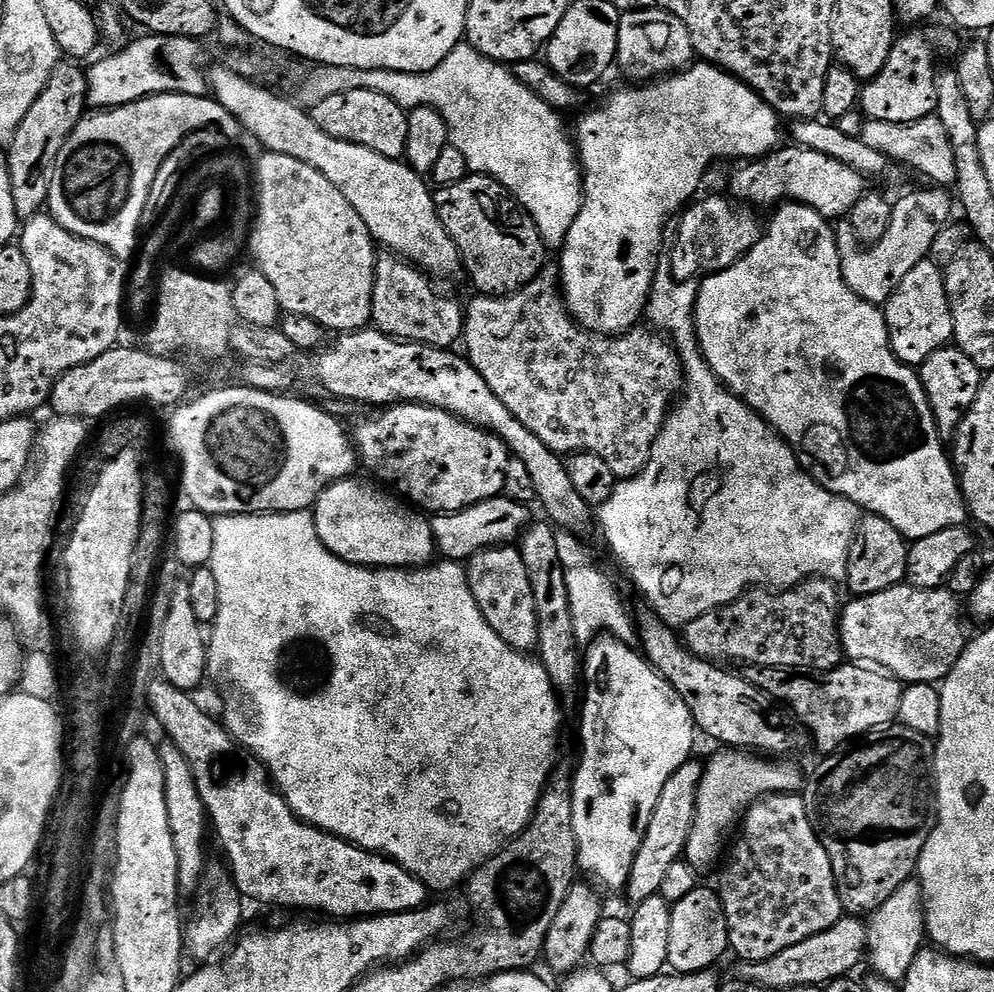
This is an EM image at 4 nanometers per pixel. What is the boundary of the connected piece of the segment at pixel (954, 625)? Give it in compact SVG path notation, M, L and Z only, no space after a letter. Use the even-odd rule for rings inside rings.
M905 582L890 590L882 590L882 594L857 596L849 601L849 604L847 601L843 605L840 614L840 644L844 647L845 657L865 666L875 666L888 675L895 676L905 686L939 685L950 674L950 670L960 660L964 647L968 645L970 631L968 632L965 605L961 597L949 592L947 587L926 590Z

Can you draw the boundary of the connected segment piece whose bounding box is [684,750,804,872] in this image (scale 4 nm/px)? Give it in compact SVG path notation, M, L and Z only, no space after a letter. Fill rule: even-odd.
M720 750L705 765L702 782L696 792L695 820L691 826L685 859L697 871L719 863L724 840L732 826L757 800L771 794L792 794L801 789L804 776L790 760L770 761L740 750Z

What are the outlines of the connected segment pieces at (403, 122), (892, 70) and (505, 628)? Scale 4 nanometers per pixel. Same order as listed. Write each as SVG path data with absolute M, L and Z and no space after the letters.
M346 90L346 94L333 94L331 98L318 102L318 106L310 110L310 115L326 134L334 138L366 146L366 150L374 150L391 160L404 156L408 112L398 106L398 102L386 98L386 94L374 94L374 90Z
M908 30L905 36L904 33L897 35L890 58L882 66L882 74L863 85L859 107L867 119L878 122L913 124L925 120L936 111L937 75L935 46L924 44L920 30Z
M516 546L486 548L467 561L466 571L470 594L482 610L482 618L516 652L531 653L538 642L538 614L534 614L534 590L530 590L530 578L526 574L526 562L522 562Z

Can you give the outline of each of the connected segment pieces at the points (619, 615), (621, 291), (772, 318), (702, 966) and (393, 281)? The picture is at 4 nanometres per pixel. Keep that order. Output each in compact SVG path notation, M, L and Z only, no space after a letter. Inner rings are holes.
M561 531L558 535L558 554L562 566L568 573L568 589L570 590L570 606L574 618L574 634L576 642L581 646L587 646L601 634L611 634L617 639L628 642L634 636L634 620L628 617L612 580L604 572L599 572L592 565L588 552L576 541L573 533Z
M703 62L693 63L678 72L663 78L657 78L651 82L641 83L639 86L628 86L632 88L620 88L601 108L592 108L576 124L574 128L574 143L578 153L578 159L582 169L584 182L584 204L580 208L578 218L574 218L574 226L570 226L568 237L564 239L563 248L559 249L560 268L558 267L558 279L562 289L564 307L572 315L580 327L587 332L596 332L600 336L623 336L631 332L633 328L641 323L648 307L648 297L652 294L652 281L654 269L657 267L656 255L660 252L660 243L664 240L664 227L672 215L675 217L685 206L691 205L697 199L696 191L704 180L712 160L736 160L735 162L747 162L753 158L767 156L781 147L780 124L781 117L768 105L758 93L750 86L743 84L737 76L731 76L729 72L723 72L712 64Z
M784 202L776 210L768 228L766 224L766 231L748 255L734 262L728 269L705 275L704 284L702 280L699 285L696 294L696 341L700 343L700 353L704 356L708 369L787 442L796 461L809 476L813 476L826 490L854 502L865 513L886 518L886 522L890 522L894 530L901 532L905 540L911 542L927 538L930 534L938 534L938 530L967 525L970 520L968 504L964 501L958 473L946 451L945 441L940 439L940 431L934 422L928 395L917 369L902 363L892 353L883 311L877 305L858 298L858 294L854 294L854 290L850 290L844 280L840 251L836 245L836 228L828 225L831 224L829 217L818 214L818 210L805 204Z
M698 886L682 898L682 902L672 905L670 914L670 954L668 968L673 973L689 976L695 972L715 969L728 947L728 923L720 893L715 887Z
M384 254L376 262L376 281L372 295L372 324L377 332L384 332L387 336L395 337L401 342L410 344L428 344L431 348L453 347L452 343L461 339L464 331L465 309L460 308L452 300L439 296L431 288L429 277L421 269L405 262L395 254Z

